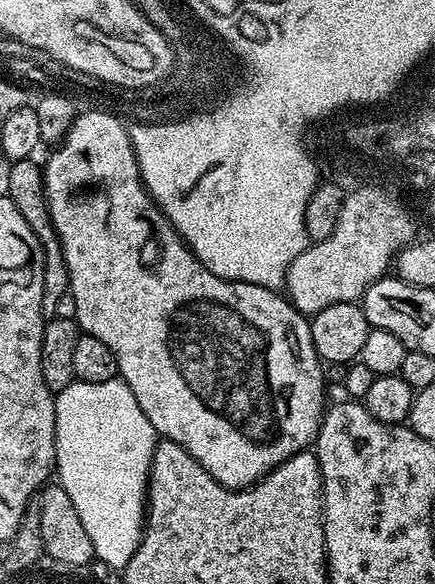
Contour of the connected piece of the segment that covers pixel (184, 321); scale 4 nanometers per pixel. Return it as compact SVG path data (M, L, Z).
M89 108L78 113L76 120L71 124L71 128L65 133L65 137L61 139L60 143L52 147L53 150L49 154L49 159L43 162L43 173L45 176L45 199L49 205L49 215L51 216L51 224L57 233L57 239L61 245L61 250L65 254L65 263L67 264L67 272L69 273L69 292L74 294L75 308L77 309L77 317L75 319L78 327L84 333L95 336L99 340L103 340L103 344L107 344L107 348L111 348L111 352L117 361L117 373L122 381L130 386L131 392L135 394L135 399L139 402L139 406L143 412L146 413L147 419L151 422L157 430L158 435L166 442L174 442L179 444L191 456L195 456L195 460L199 460L199 464L203 464L203 468L213 477L219 484L223 484L229 490L244 490L246 486L251 486L255 482L260 482L269 471L274 470L279 463L286 462L292 454L300 454L306 449L305 446L314 441L317 436L317 430L321 426L321 419L327 409L327 401L325 402L325 388L327 389L327 381L325 378L325 371L323 363L317 357L317 349L313 347L313 337L309 331L310 319L304 314L295 309L293 303L289 301L288 297L282 296L276 290L268 290L262 286L255 284L247 284L246 282L228 282L219 276L211 273L204 264L202 264L193 253L189 251L189 246L181 238L181 233L174 228L169 217L166 216L153 200L153 195L145 189L145 182L141 178L141 165L138 162L137 151L135 149L135 142L129 139L129 134L125 131L126 123L122 121L116 114L109 113L108 110L99 110L96 108Z

